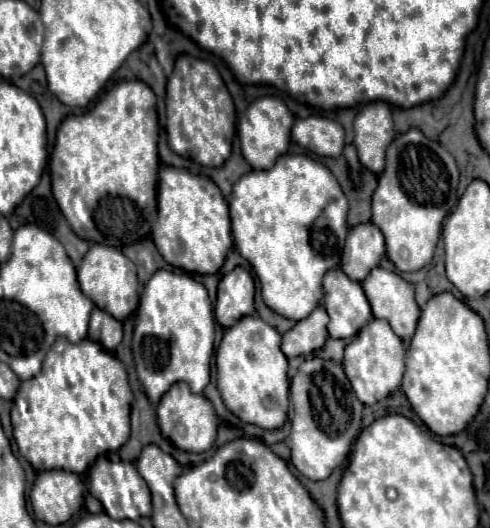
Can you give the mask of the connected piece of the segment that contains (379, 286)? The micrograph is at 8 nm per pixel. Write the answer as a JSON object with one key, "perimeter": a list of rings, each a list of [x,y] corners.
{"perimeter":[[[375,267],[367,279],[361,281],[361,285],[371,303],[373,315],[377,319],[389,321],[393,331],[403,341],[409,341],[419,319],[413,287],[403,277],[383,267]]]}

